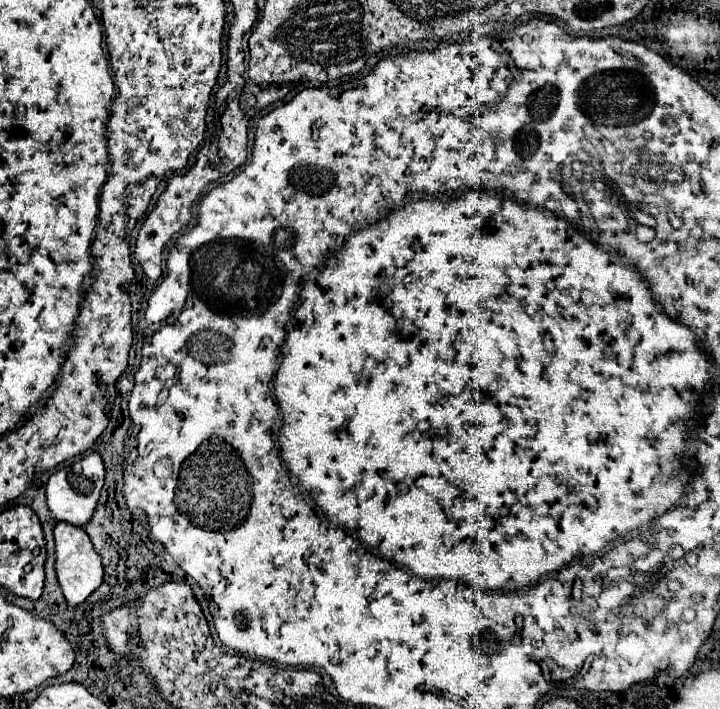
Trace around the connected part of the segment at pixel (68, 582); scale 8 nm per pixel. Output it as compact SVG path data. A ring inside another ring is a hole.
M57 523L55 531L55 573L61 585L61 591L71 607L83 603L101 583L103 583L103 565L99 553L93 549L83 527L75 527L69 523Z

